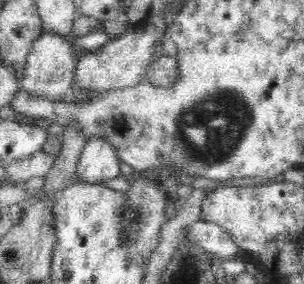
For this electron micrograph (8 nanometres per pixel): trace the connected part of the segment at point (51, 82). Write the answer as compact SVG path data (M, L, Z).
M43 32L31 45L27 55L26 66L22 68L20 86L31 96L57 101L62 99L65 90L69 90L75 82L75 66L77 57L73 53L70 41L61 35Z

